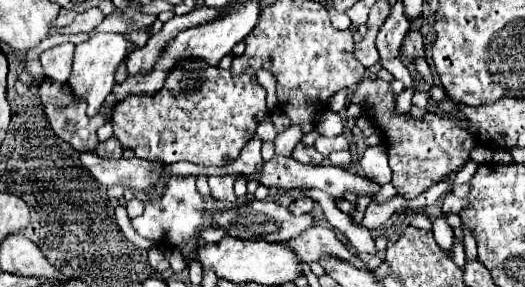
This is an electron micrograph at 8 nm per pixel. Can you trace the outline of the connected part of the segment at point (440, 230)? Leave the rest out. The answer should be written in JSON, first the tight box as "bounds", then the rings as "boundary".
{"bounds":[430,217,454,257],"boundary":[[[430,217],[430,219],[432,219],[432,223],[434,223],[432,233],[434,233],[434,239],[436,239],[438,247],[440,247],[446,255],[450,255],[450,257],[452,257],[454,231],[450,229],[450,225],[446,223],[446,219],[444,219],[444,217]]]}

